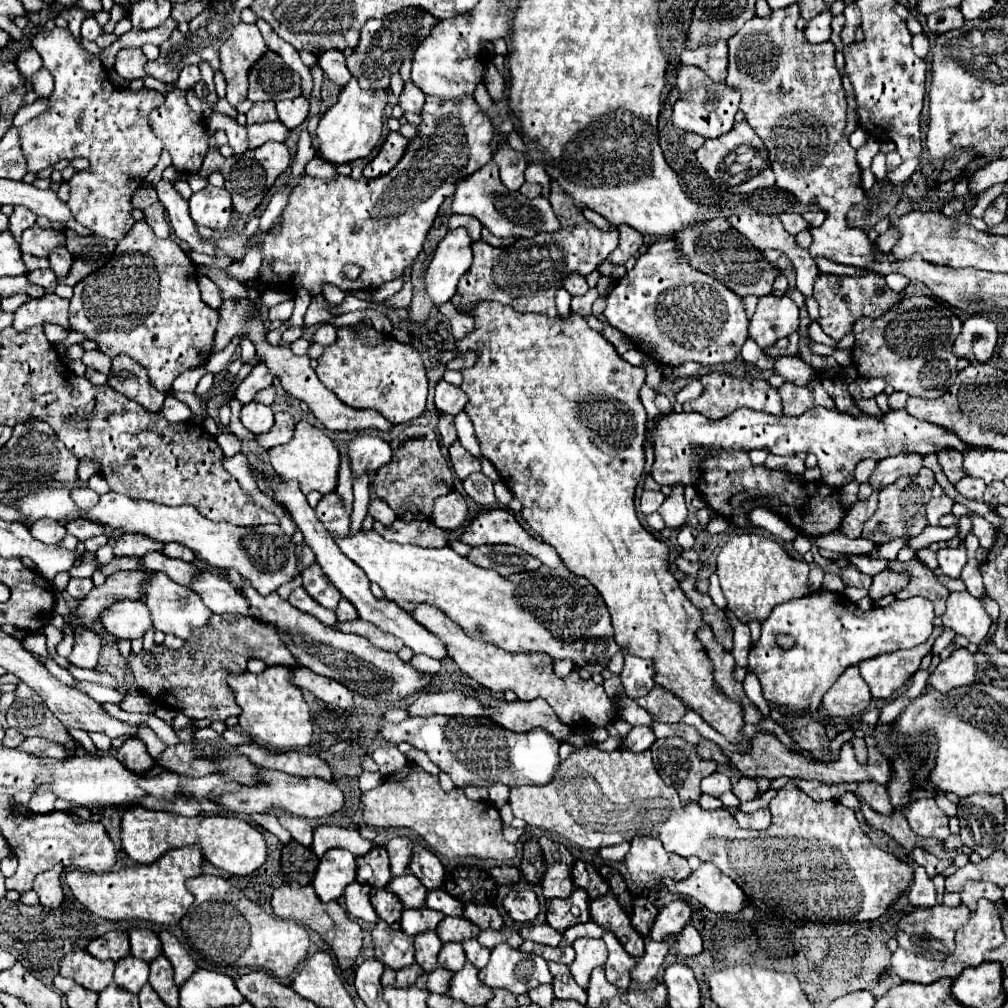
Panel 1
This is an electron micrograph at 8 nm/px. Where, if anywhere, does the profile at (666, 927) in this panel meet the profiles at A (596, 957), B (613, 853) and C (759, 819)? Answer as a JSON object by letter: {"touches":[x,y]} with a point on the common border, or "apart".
{"A":"apart","B":"apart","C":"apart"}

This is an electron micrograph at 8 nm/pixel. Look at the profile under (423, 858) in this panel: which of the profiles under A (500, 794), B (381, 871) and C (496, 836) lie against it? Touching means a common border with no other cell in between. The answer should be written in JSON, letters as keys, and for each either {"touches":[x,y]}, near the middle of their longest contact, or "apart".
{"A":"apart","B":"apart","C":{"touches":[435,853]}}

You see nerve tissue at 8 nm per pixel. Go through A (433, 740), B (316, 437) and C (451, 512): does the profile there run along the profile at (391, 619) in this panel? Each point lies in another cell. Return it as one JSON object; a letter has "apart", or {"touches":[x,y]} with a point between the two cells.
{"A":"apart","B":{"touches":[293,482]},"C":"apart"}

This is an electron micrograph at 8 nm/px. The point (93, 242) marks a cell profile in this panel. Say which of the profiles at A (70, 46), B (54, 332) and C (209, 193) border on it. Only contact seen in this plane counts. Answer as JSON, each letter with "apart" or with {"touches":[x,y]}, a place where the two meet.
{"A":{"touches":[104,237]},"B":"apart","C":"apart"}

